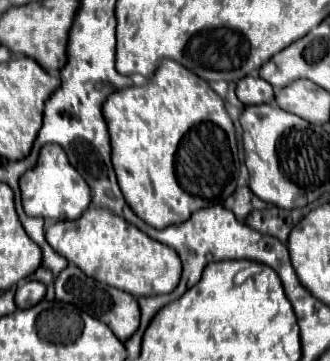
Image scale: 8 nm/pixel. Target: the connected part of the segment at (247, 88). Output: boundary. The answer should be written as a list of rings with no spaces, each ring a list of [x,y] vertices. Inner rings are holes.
[[[243,78],[237,82],[237,98],[243,104],[273,104],[273,86],[261,78]]]

